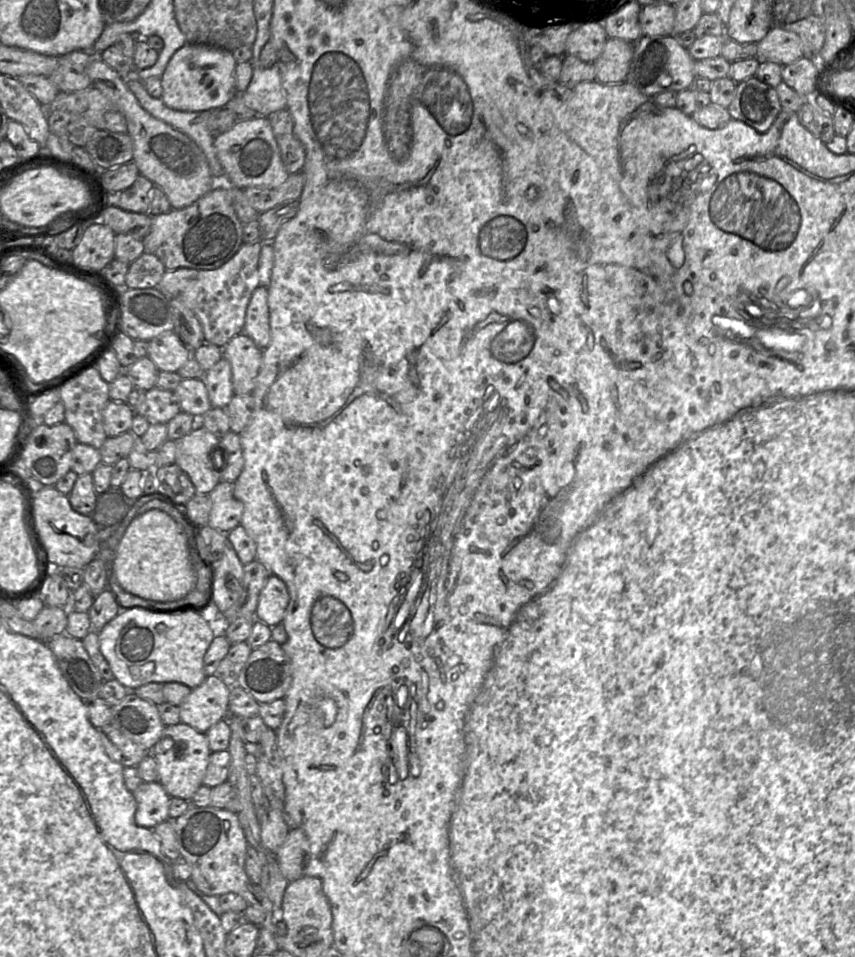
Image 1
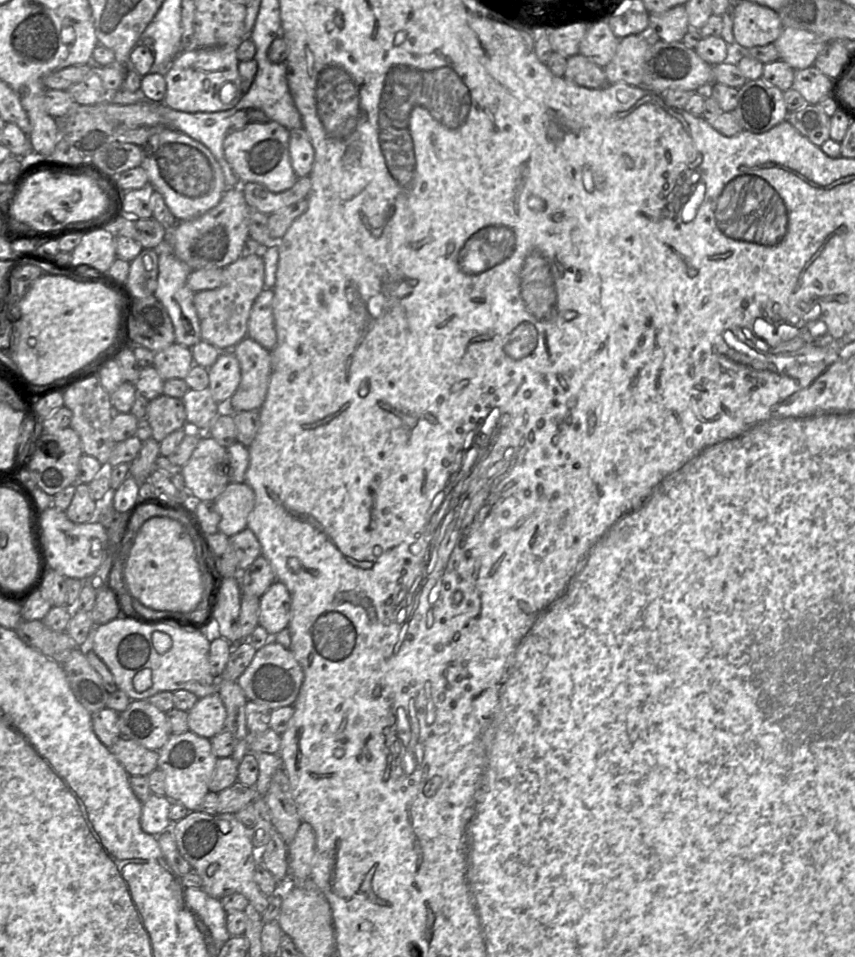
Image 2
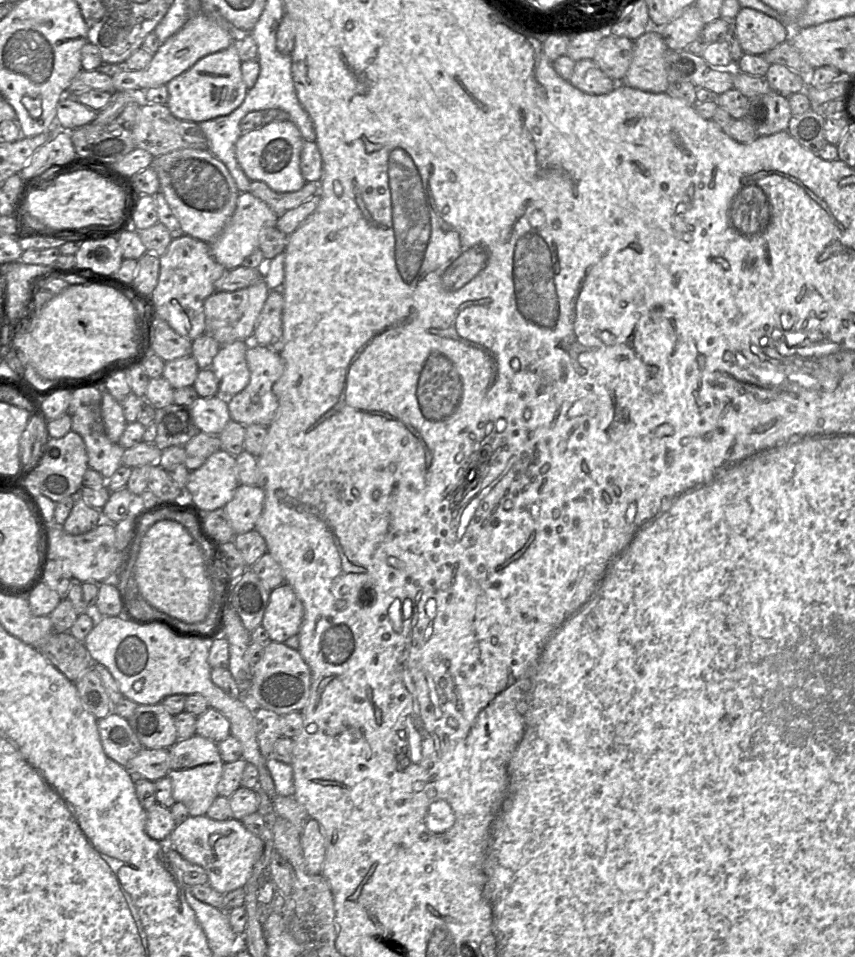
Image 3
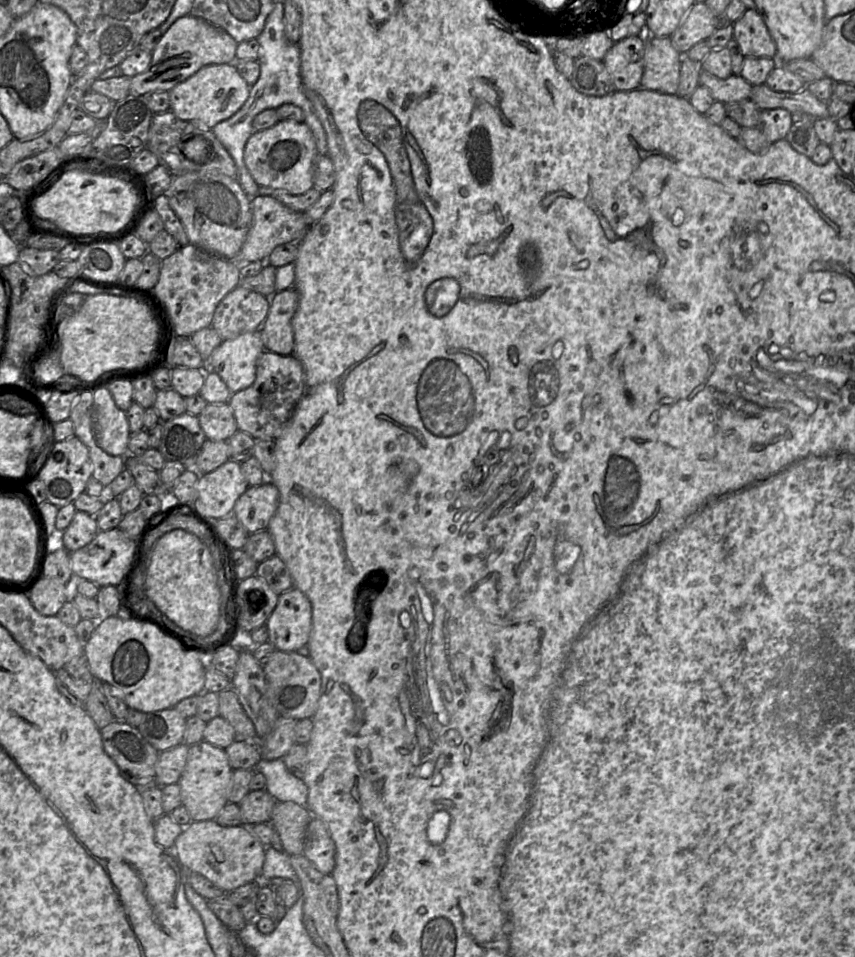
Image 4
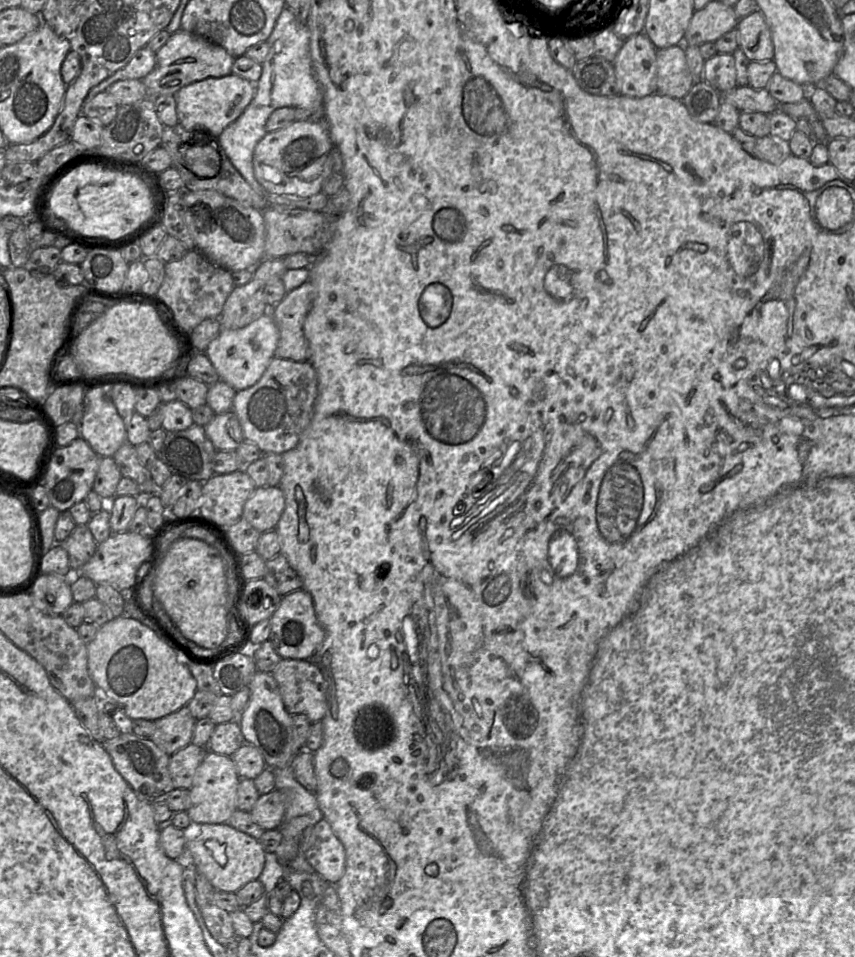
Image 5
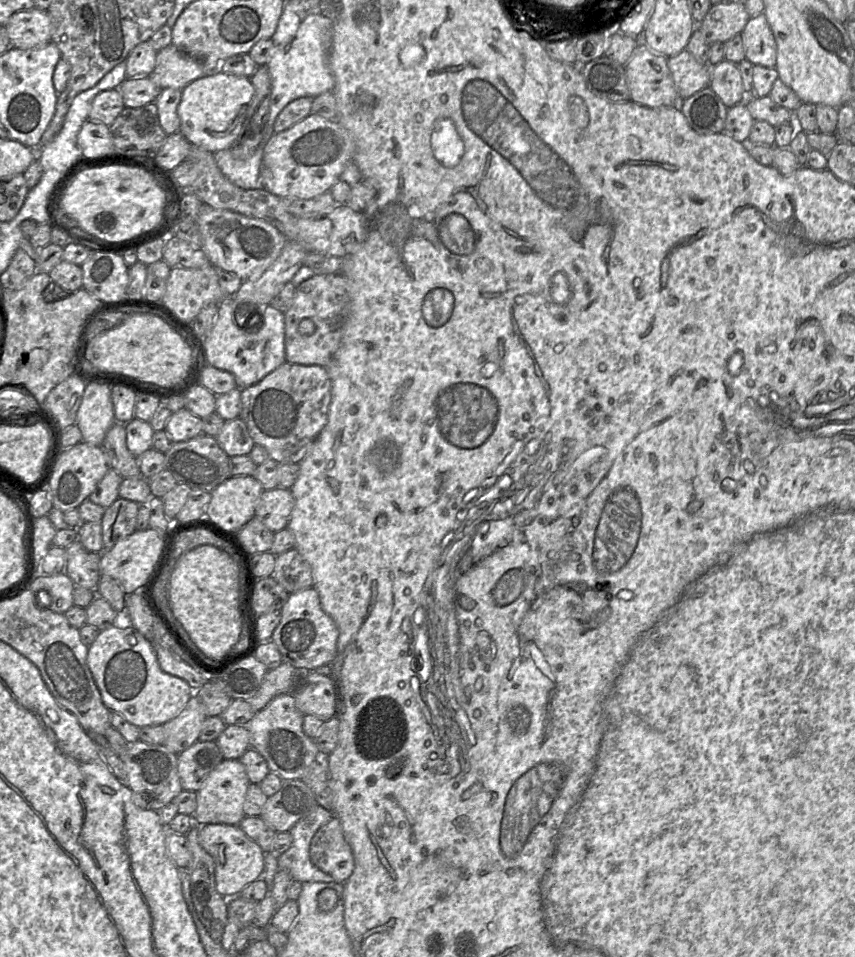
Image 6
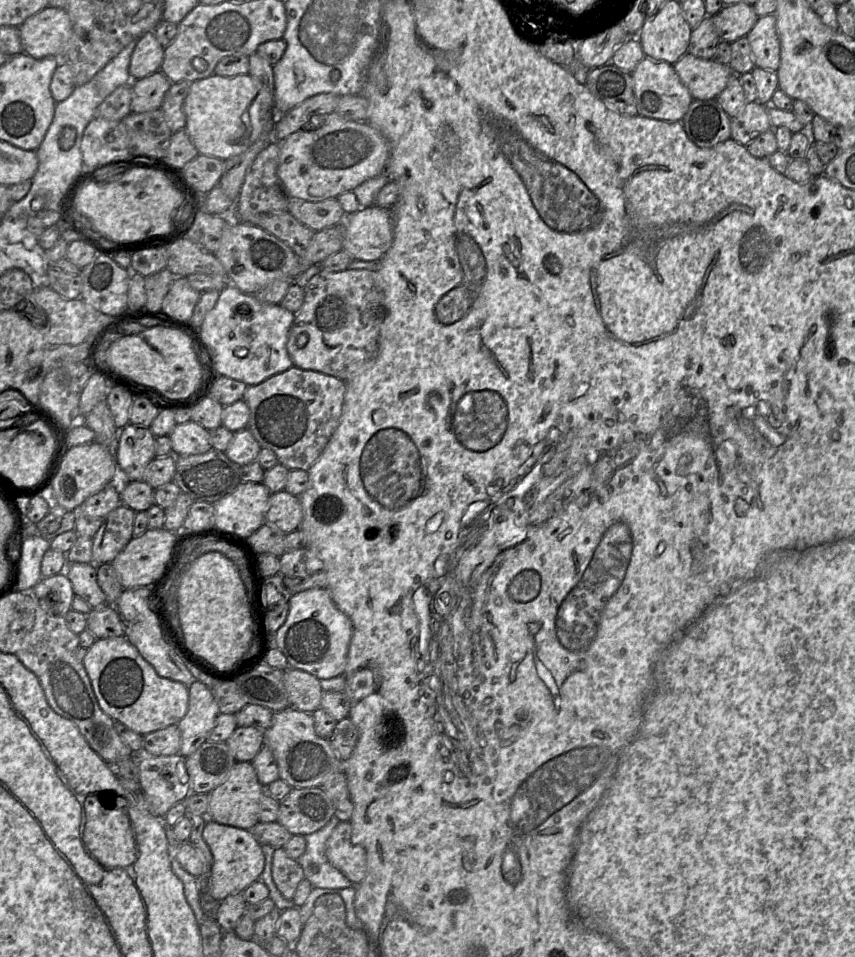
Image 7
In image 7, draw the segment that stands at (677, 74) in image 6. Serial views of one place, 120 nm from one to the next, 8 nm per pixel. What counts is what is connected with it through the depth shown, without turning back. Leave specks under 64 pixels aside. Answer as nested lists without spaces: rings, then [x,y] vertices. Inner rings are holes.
[[[687,52],[674,65],[693,100],[716,99],[726,88],[732,74],[730,67],[713,59],[702,59]]]

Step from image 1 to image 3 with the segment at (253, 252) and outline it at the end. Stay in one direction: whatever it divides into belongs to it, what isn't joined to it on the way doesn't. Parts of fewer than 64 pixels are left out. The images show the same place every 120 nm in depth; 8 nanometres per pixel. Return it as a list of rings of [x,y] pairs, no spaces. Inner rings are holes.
[[[265,280],[233,292],[215,291],[204,301],[205,333],[213,337],[220,345],[236,340],[252,342],[255,324],[269,291]]]

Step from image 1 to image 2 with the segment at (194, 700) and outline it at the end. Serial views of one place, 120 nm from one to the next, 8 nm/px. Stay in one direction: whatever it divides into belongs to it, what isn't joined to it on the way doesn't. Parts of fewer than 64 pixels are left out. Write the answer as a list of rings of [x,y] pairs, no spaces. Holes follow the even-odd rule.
[[[218,692],[198,699],[188,711],[188,728],[198,736],[211,739],[225,729],[227,711]]]

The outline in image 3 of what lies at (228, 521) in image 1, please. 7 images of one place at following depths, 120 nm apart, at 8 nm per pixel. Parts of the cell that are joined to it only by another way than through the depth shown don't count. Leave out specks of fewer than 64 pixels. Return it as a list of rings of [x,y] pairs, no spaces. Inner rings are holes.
[[[240,484],[232,499],[223,507],[235,534],[255,529],[262,513],[265,492],[258,485]]]

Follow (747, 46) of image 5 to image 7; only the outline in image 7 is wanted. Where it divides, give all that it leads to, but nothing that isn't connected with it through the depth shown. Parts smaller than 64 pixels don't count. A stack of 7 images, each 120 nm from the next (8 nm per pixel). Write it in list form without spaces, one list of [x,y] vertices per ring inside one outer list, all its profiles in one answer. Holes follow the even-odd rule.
[[[775,14],[759,17],[748,33],[755,67],[777,71],[781,61],[781,46]]]

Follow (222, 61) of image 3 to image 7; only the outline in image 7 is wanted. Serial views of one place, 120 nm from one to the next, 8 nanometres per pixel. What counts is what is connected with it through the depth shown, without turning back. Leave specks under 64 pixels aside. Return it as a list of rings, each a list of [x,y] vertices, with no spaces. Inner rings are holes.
[[[213,74],[190,84],[183,109],[185,130],[198,153],[227,160],[246,151],[261,137],[267,122],[273,121],[274,93],[249,74],[232,77]]]

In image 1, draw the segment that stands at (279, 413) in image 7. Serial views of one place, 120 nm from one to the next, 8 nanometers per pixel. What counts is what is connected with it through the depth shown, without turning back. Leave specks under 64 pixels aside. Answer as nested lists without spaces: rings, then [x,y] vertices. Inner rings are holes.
[[[245,333],[234,336],[223,347],[223,357],[226,358],[231,366],[232,387],[234,394],[251,394],[256,384],[256,378],[259,374],[262,364],[262,349]]]

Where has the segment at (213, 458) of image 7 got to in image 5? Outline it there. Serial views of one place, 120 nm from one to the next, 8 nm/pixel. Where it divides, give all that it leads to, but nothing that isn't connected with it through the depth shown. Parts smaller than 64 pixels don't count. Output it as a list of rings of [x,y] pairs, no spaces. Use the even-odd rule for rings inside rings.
[[[194,423],[187,429],[167,432],[163,447],[157,454],[172,474],[185,477],[188,480],[205,482],[214,475],[212,459],[216,451],[204,430],[204,426]]]

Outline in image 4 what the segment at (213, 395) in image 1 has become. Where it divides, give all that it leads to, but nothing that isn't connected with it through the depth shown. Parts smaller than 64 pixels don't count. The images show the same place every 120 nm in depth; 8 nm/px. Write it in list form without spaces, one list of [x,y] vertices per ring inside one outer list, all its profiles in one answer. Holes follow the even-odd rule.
[[[260,329],[223,340],[211,353],[206,367],[219,375],[232,393],[250,387],[256,379],[256,363],[265,350]]]

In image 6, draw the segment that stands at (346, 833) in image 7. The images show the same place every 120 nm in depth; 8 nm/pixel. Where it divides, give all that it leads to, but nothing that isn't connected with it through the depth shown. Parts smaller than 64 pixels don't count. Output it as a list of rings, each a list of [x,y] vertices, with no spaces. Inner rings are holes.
[[[336,816],[313,836],[310,859],[316,867],[332,876],[336,883],[344,883],[352,875],[355,868],[353,851]]]

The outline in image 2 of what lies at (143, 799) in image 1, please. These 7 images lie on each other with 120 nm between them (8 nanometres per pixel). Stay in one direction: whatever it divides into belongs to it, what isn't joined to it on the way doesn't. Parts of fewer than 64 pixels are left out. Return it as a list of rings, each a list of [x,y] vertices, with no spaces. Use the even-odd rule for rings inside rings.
[[[151,793],[148,799],[142,803],[140,825],[144,832],[158,836],[168,830],[172,822],[169,819],[169,810],[172,801],[166,796],[158,796]]]

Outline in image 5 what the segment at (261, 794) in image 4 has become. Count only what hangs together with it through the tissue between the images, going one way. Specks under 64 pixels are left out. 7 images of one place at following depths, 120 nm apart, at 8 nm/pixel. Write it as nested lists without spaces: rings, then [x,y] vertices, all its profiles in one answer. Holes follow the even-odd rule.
[[[274,789],[260,795],[249,812],[254,821],[264,830],[272,830],[282,825],[285,811],[284,795],[280,790]]]

